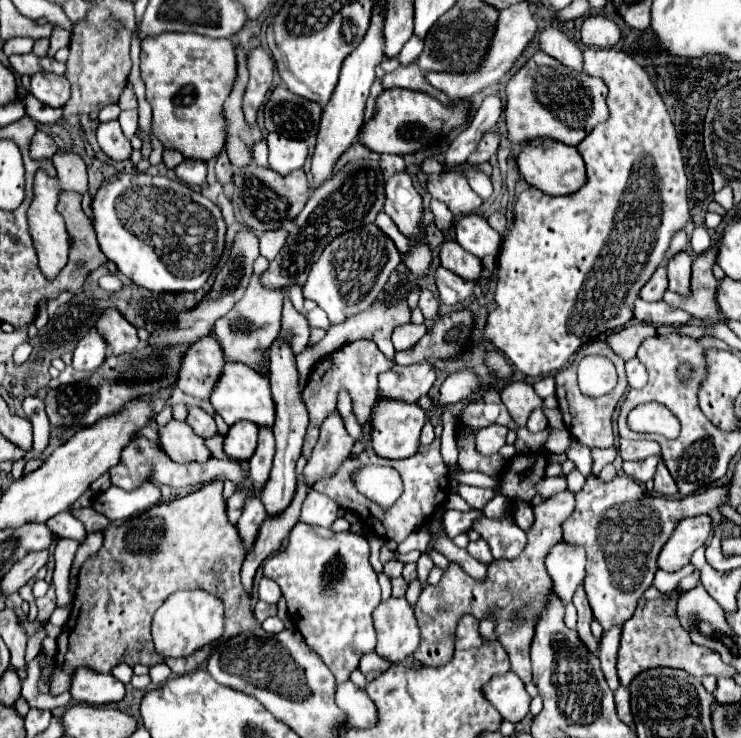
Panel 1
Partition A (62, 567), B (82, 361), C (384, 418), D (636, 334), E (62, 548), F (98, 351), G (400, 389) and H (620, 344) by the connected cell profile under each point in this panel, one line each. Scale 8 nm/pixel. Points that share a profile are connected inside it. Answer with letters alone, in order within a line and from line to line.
A E
B F
C
D H
G

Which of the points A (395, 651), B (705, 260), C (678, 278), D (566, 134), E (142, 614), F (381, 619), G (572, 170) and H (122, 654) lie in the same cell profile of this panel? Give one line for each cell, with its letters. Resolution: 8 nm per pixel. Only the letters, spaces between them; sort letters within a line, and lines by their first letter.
A F
B
C
D
E H
G

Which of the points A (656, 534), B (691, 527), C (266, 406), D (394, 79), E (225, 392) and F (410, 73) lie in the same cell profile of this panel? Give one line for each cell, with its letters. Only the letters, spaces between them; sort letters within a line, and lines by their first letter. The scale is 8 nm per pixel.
A
B
C E
D F

